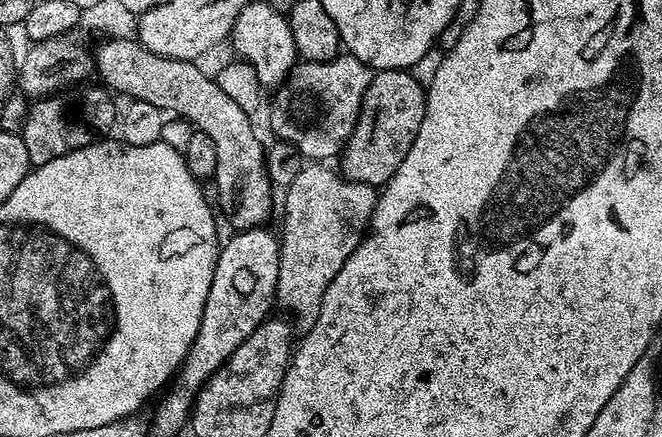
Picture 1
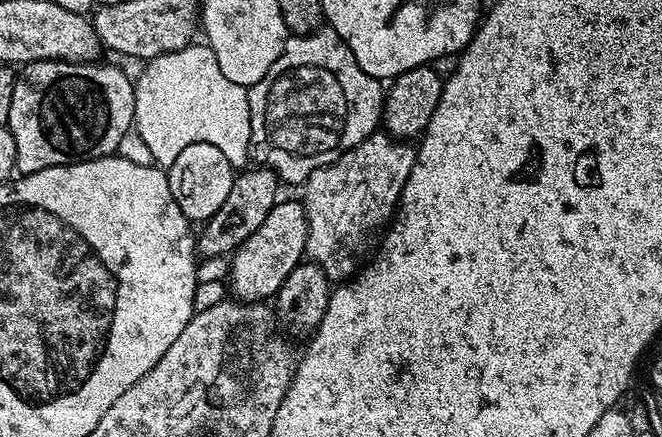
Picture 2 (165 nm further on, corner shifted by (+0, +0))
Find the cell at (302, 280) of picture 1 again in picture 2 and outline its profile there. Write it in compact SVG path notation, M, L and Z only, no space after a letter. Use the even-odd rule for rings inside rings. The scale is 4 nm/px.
M377 130L349 152L343 152L334 162L311 172L304 181L302 203L308 223L306 256L328 275L329 281L343 282L355 276L374 246L379 245L392 217L397 215L400 195L416 161L416 148L408 144L411 143L407 139L393 138L387 131Z

